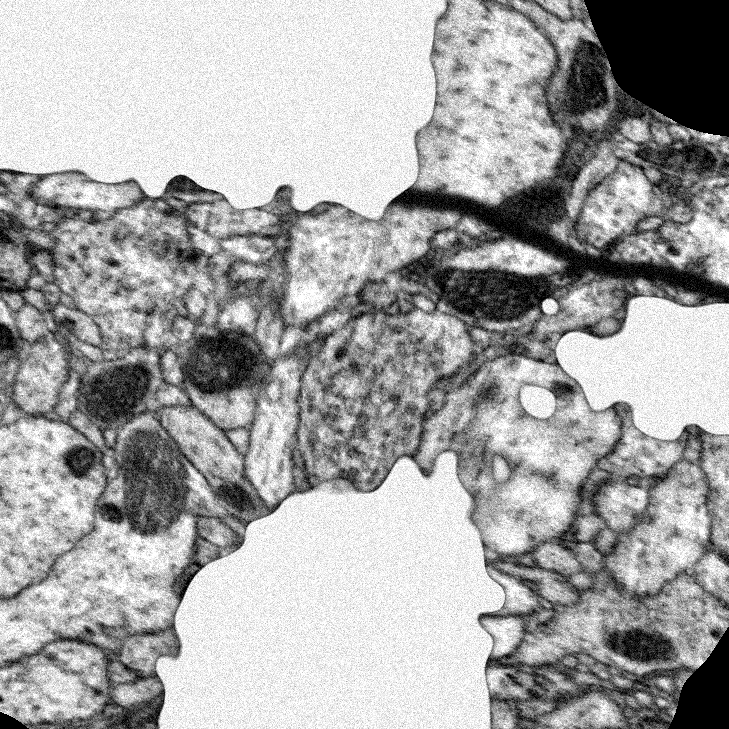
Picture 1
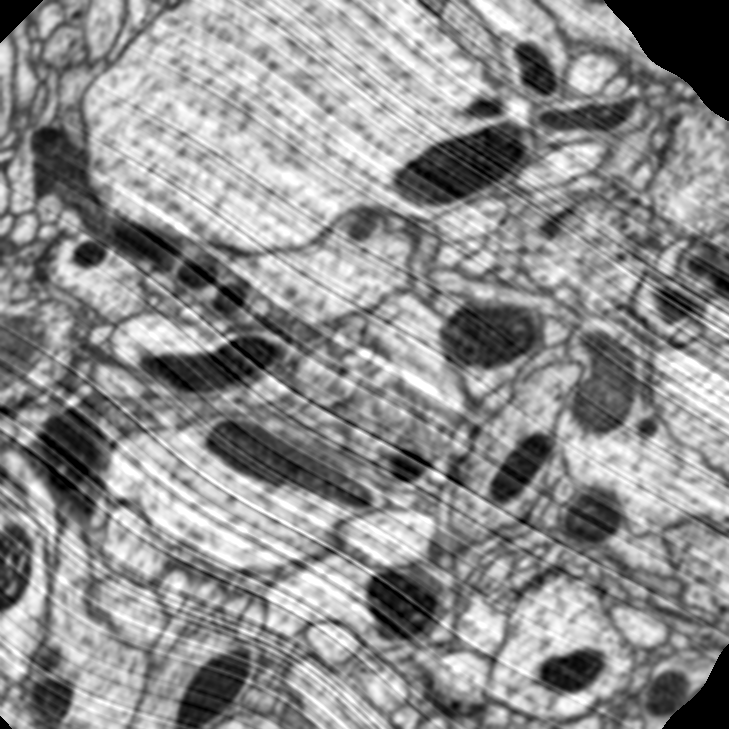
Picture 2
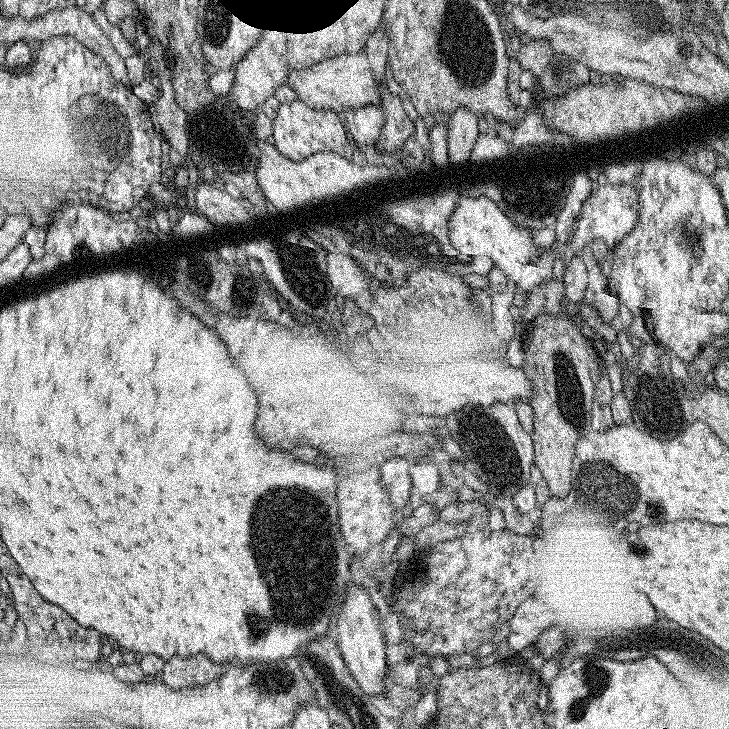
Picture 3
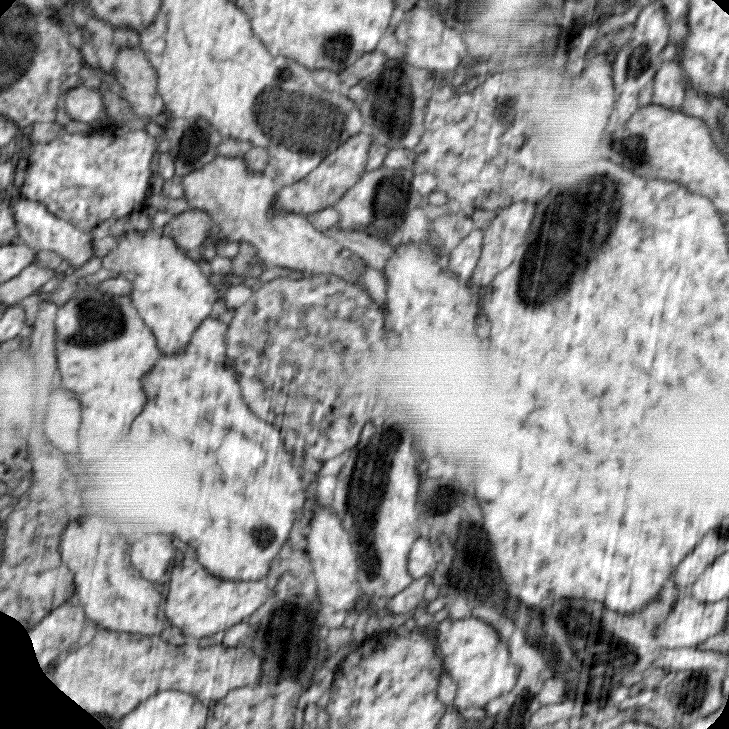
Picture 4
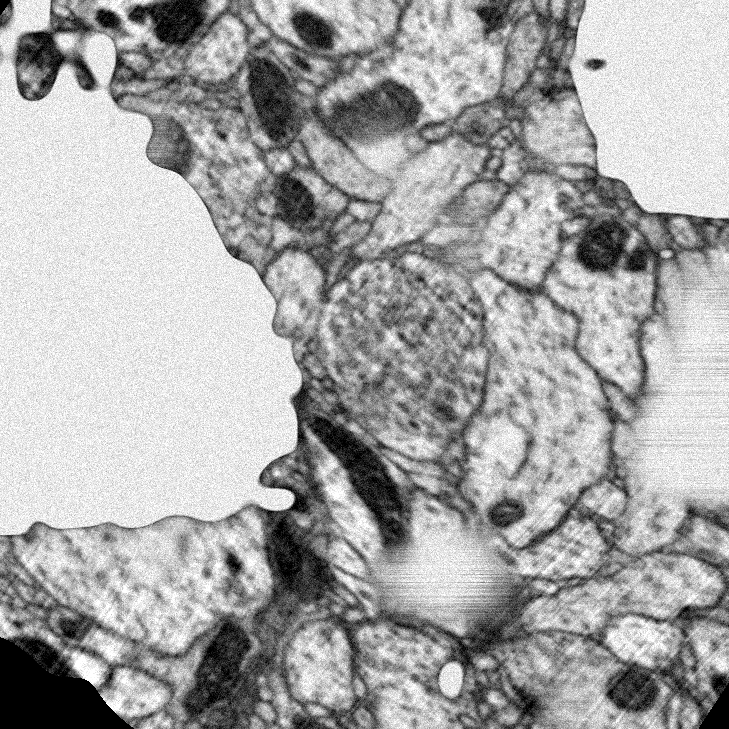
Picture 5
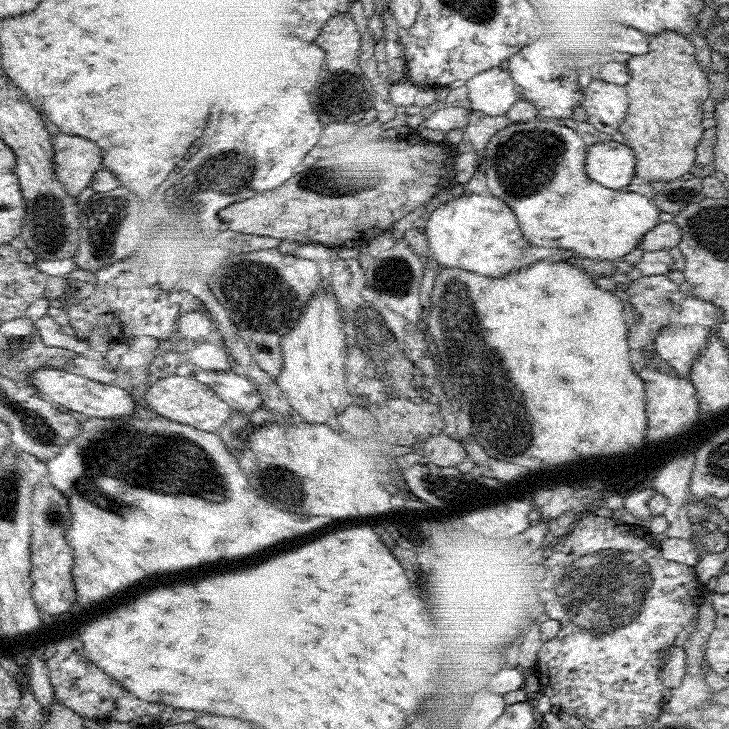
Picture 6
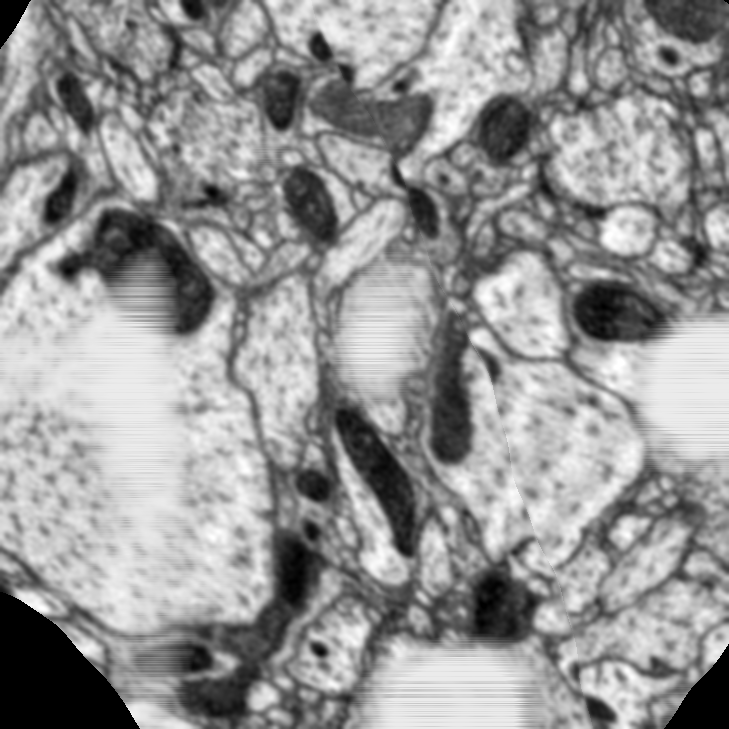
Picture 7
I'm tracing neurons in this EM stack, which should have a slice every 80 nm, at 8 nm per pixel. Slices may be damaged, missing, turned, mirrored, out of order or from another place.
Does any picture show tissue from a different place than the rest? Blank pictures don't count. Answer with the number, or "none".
none

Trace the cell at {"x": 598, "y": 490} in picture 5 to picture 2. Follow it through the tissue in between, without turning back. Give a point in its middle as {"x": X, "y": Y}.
{"x": 174, "y": 588}

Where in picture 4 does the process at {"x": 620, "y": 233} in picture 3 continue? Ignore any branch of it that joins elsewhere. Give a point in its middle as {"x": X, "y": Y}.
{"x": 38, "y": 226}

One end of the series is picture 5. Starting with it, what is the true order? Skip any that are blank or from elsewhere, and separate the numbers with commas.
5, 4, 1, 7, 3, 2, 6

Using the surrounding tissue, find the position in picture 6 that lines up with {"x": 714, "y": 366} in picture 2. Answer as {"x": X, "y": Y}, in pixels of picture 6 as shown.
{"x": 122, "y": 131}

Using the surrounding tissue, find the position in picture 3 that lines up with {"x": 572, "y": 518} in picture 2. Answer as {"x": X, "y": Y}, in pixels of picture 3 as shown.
{"x": 639, "y": 391}

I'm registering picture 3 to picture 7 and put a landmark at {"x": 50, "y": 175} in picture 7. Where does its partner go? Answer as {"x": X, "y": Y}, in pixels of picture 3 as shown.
{"x": 300, "y": 706}

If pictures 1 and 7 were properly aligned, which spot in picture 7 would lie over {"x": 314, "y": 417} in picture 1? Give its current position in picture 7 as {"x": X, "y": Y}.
{"x": 372, "y": 273}

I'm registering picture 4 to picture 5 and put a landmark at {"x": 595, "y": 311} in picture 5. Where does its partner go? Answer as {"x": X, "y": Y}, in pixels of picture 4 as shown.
{"x": 115, "y": 374}

